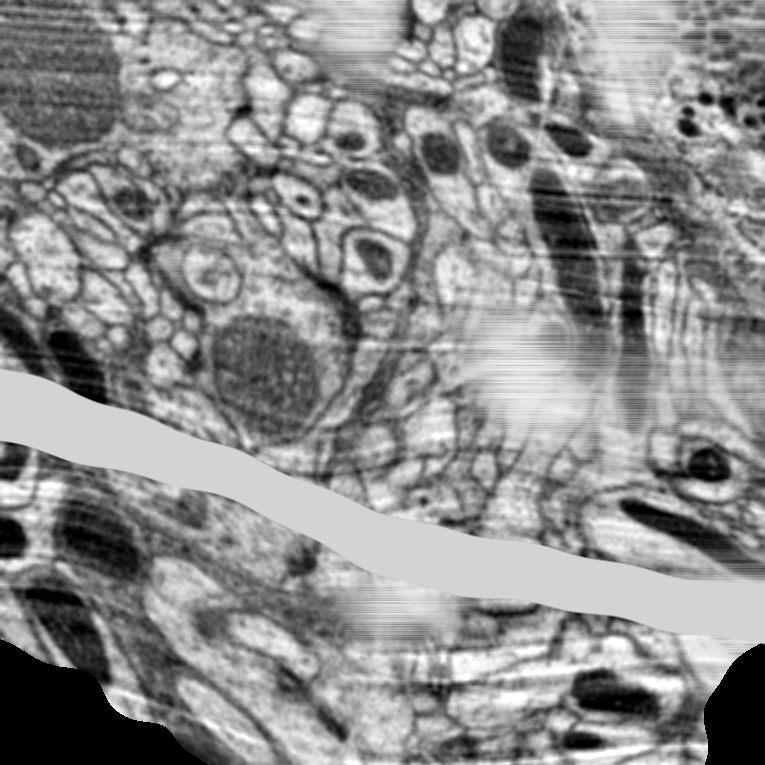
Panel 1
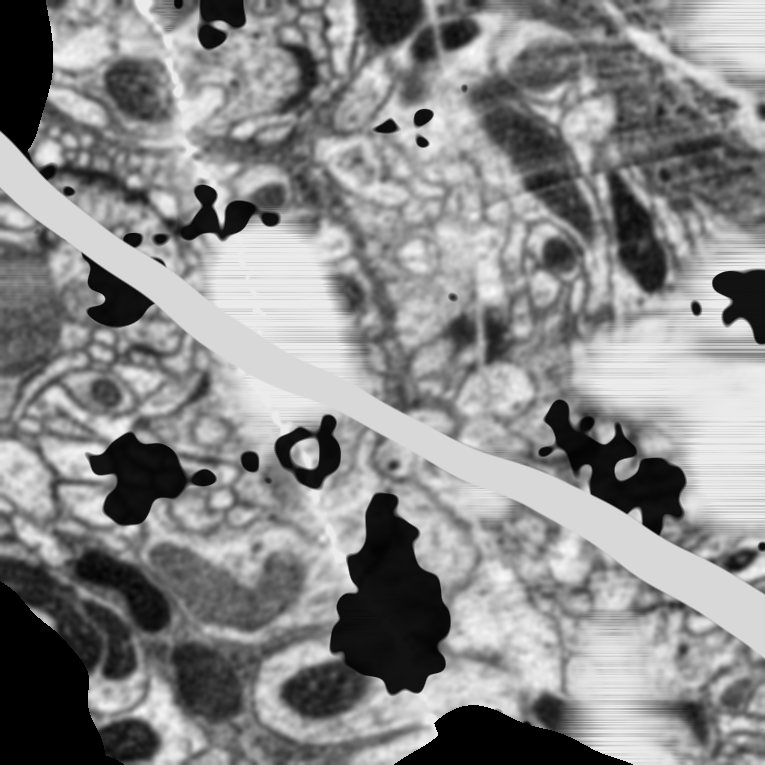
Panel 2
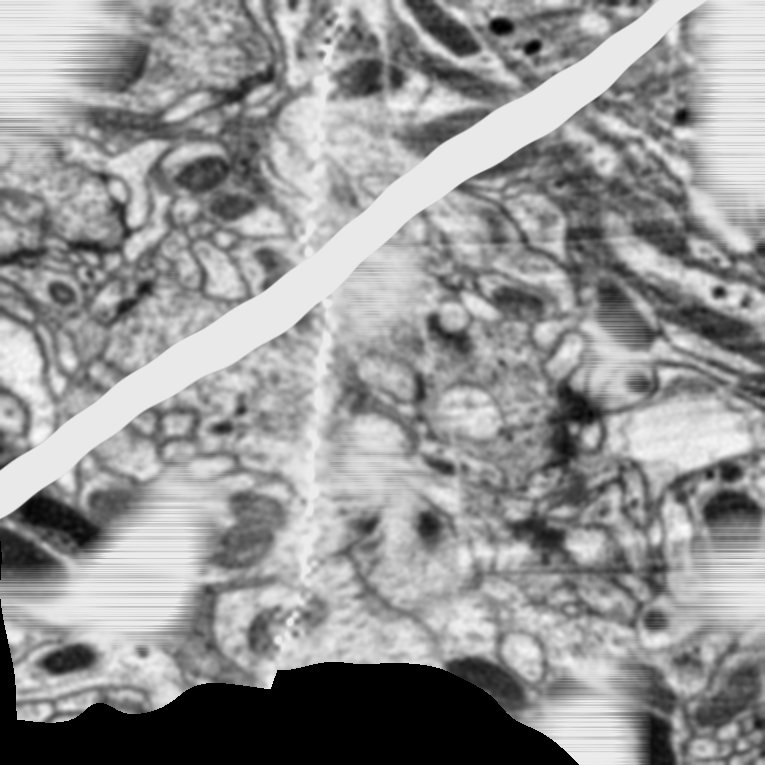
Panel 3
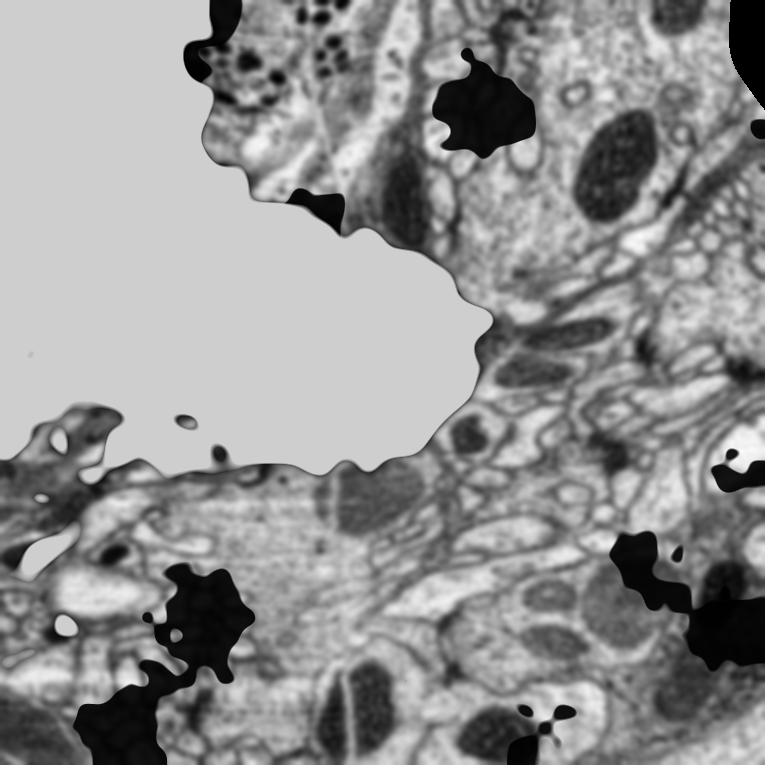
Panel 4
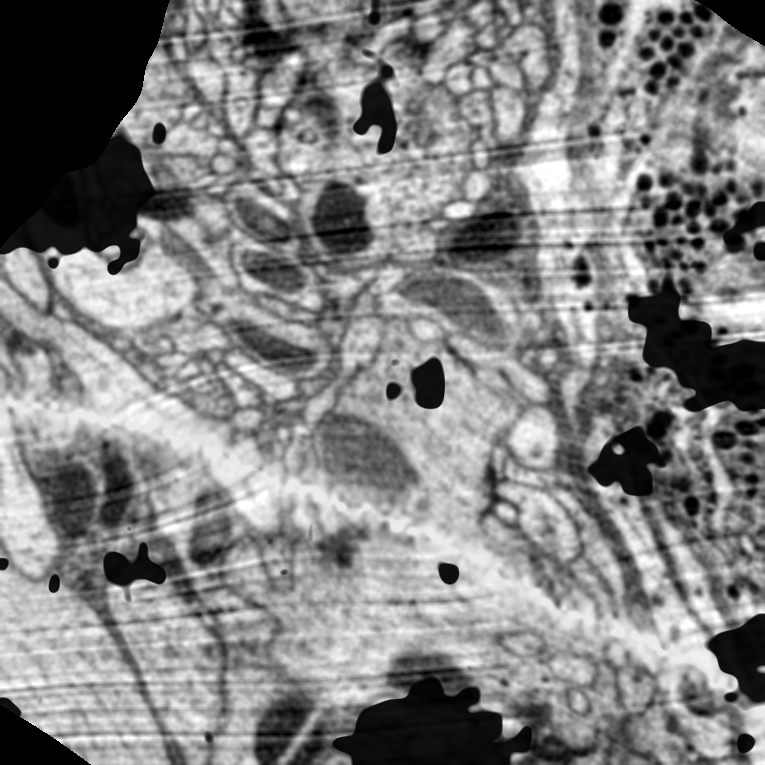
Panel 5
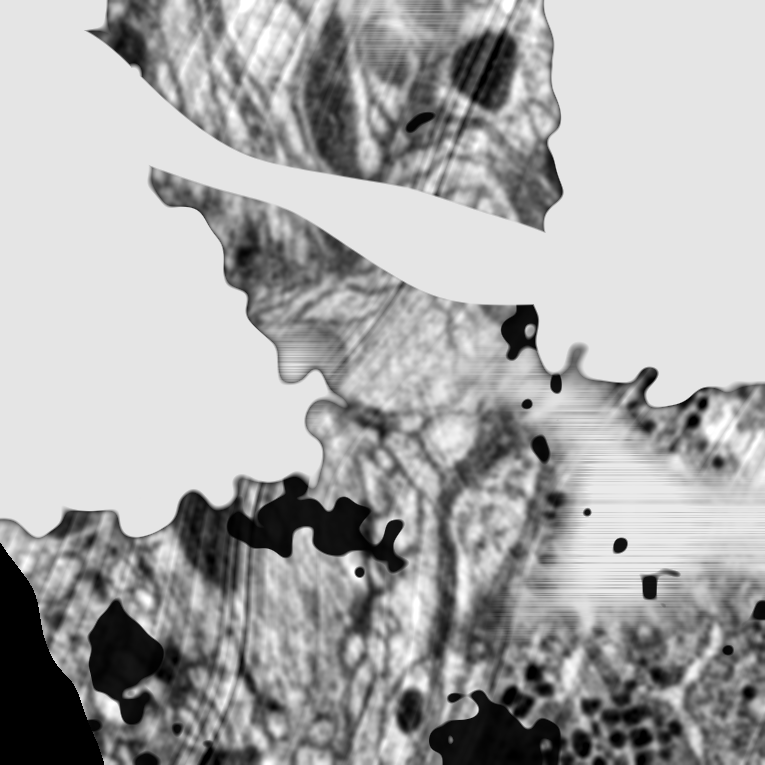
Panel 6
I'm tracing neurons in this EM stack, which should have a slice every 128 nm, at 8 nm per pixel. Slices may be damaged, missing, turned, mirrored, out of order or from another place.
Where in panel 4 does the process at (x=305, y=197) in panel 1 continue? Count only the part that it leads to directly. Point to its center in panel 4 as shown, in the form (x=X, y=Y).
(x=518, y=452)

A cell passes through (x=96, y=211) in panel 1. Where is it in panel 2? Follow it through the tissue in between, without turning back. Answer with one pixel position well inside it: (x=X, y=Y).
(x=53, y=401)

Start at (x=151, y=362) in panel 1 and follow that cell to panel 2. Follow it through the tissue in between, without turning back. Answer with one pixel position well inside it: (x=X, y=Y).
(x=191, y=510)

